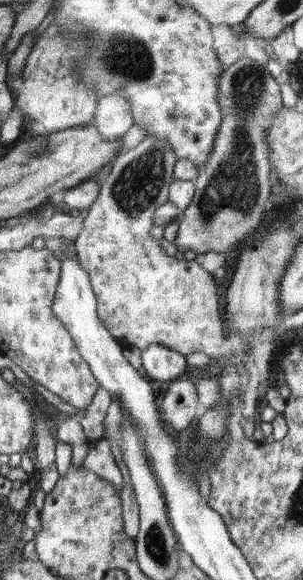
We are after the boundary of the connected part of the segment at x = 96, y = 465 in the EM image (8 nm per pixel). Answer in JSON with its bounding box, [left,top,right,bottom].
[83,438,125,495]

